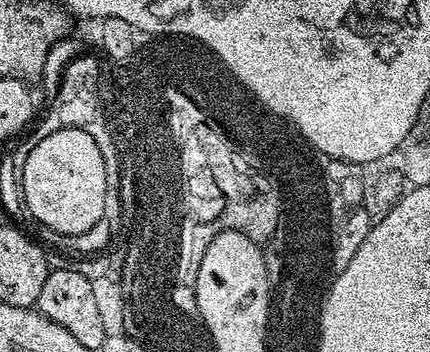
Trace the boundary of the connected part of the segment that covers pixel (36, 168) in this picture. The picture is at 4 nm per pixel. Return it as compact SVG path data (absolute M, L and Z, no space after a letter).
M63 128L49 136L40 136L36 145L28 148L28 156L24 160L22 169L22 183L24 185L24 203L27 211L45 229L60 232L62 235L82 234L89 230L99 219L106 206L106 166L103 164L102 154L81 128Z

